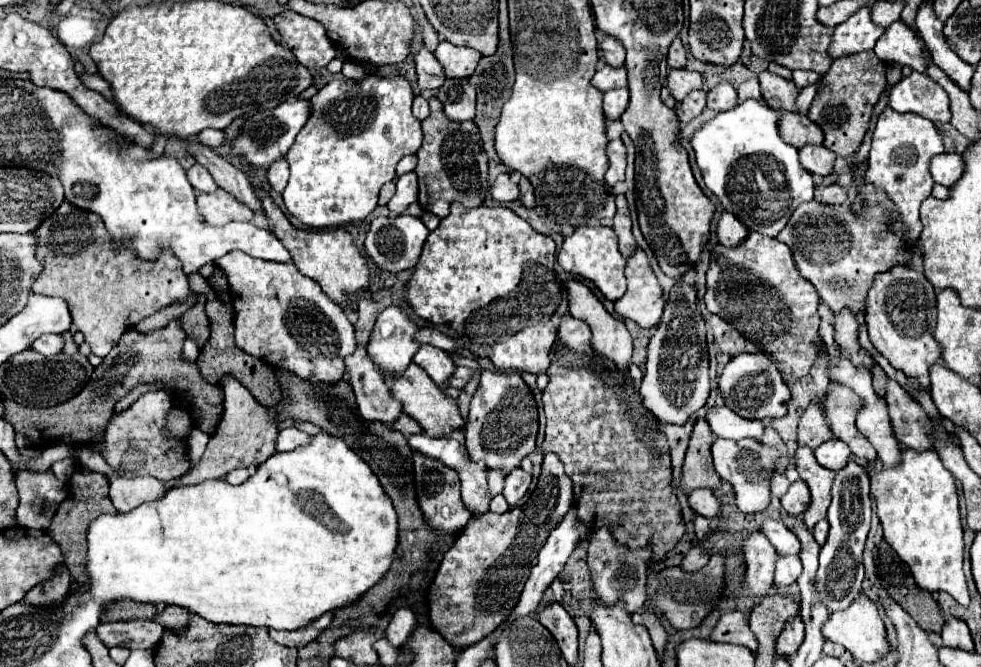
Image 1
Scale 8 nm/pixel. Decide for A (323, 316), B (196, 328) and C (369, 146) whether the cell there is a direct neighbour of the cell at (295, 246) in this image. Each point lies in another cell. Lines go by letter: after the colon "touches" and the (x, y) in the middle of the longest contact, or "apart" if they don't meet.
A: touches (319, 285)
B: apart
C: touches (326, 228)

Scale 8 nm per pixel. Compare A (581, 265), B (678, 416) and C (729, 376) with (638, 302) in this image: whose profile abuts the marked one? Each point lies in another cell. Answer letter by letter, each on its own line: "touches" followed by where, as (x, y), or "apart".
A: touches (626, 281)
B: touches (662, 312)
C: apart

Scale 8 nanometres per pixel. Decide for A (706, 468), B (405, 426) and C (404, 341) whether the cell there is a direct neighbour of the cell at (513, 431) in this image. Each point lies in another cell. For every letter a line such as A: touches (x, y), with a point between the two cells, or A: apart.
A: apart
B: apart
C: apart

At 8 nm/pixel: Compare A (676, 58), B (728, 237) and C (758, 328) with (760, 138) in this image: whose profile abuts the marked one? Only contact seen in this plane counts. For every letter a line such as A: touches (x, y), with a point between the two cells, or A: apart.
A: apart
B: touches (739, 220)
C: touches (763, 234)

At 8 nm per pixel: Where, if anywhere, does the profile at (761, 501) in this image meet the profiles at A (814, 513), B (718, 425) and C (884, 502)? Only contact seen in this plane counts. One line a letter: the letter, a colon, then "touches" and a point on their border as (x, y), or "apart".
A: apart
B: touches (739, 439)
C: apart

